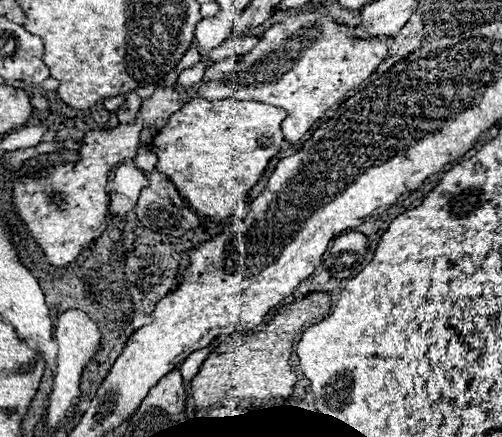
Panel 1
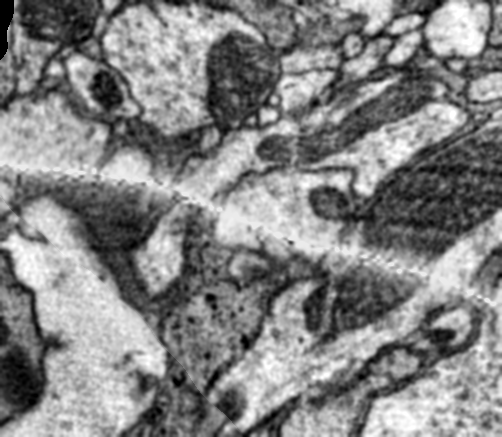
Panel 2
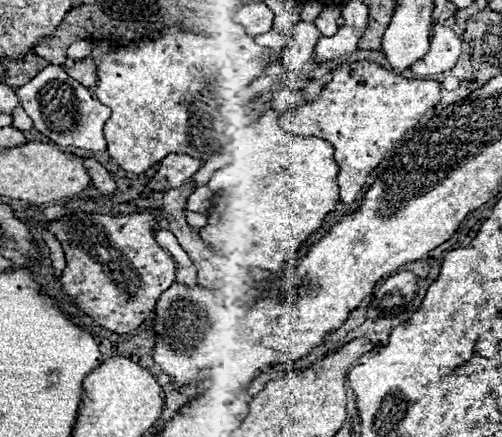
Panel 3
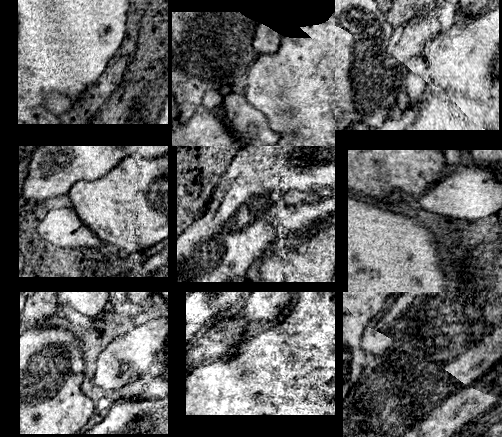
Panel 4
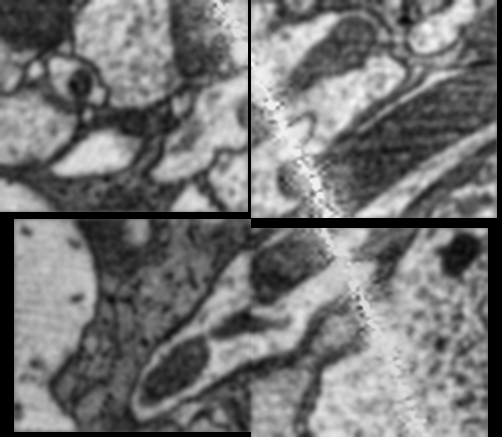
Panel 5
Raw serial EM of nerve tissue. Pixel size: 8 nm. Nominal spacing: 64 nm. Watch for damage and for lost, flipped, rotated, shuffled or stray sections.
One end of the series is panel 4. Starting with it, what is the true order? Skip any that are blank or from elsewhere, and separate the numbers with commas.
4, 5, 2, 1, 3

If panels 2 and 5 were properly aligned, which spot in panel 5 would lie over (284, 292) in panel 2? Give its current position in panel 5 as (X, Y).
(229, 264)

